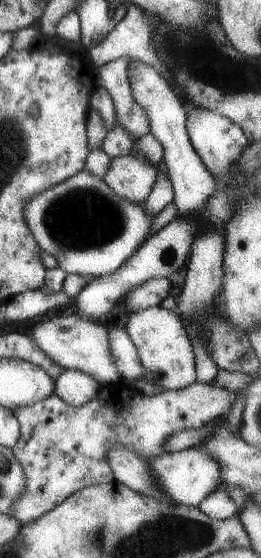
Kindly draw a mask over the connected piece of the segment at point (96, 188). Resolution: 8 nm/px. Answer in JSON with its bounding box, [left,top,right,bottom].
[25,169,156,277]

